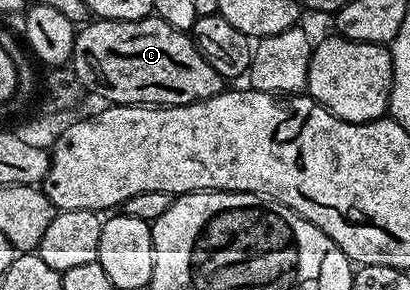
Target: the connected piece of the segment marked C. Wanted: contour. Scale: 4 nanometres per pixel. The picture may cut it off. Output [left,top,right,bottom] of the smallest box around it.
[69,16,225,106]

